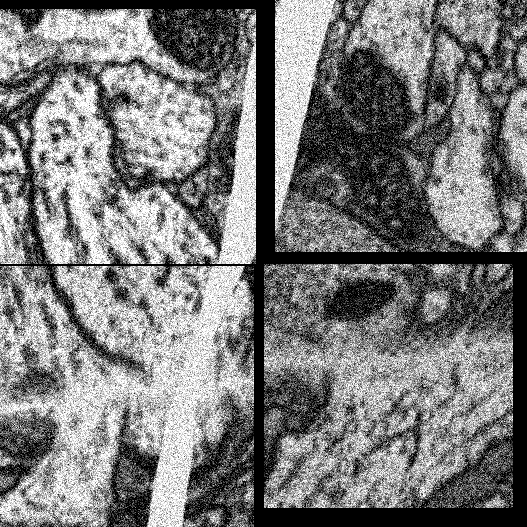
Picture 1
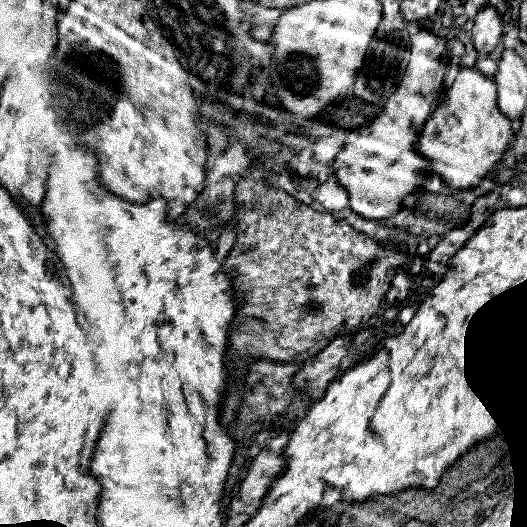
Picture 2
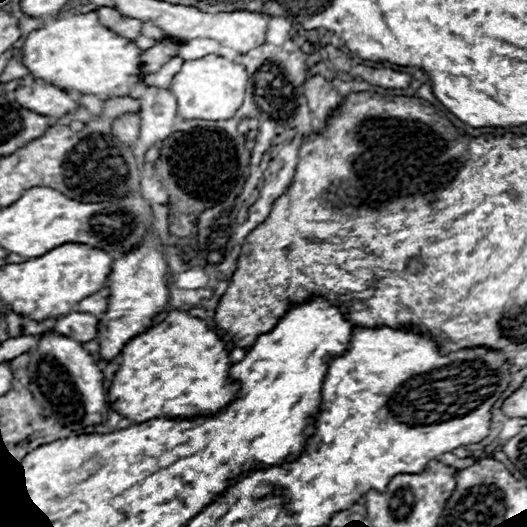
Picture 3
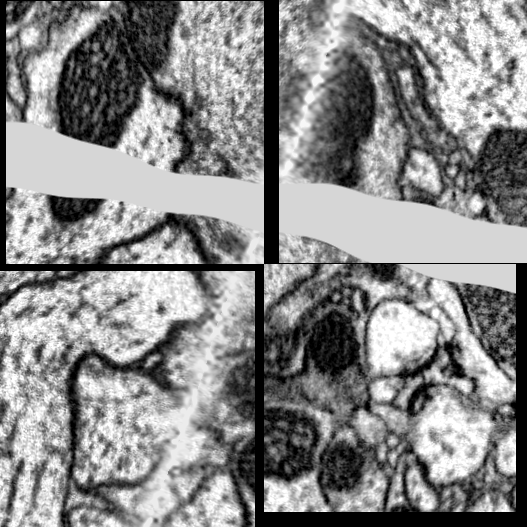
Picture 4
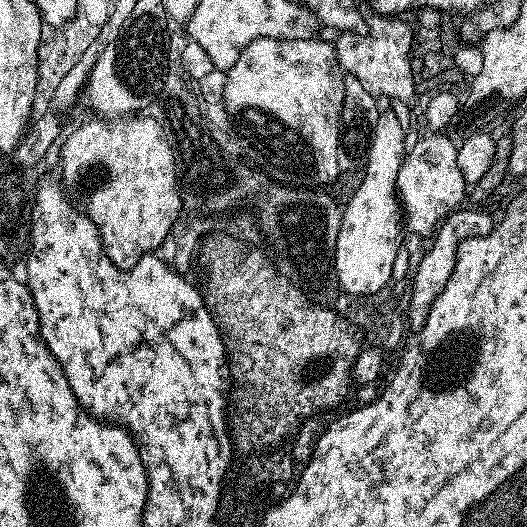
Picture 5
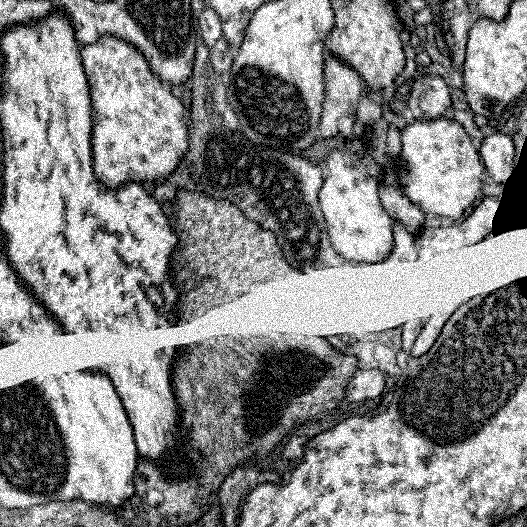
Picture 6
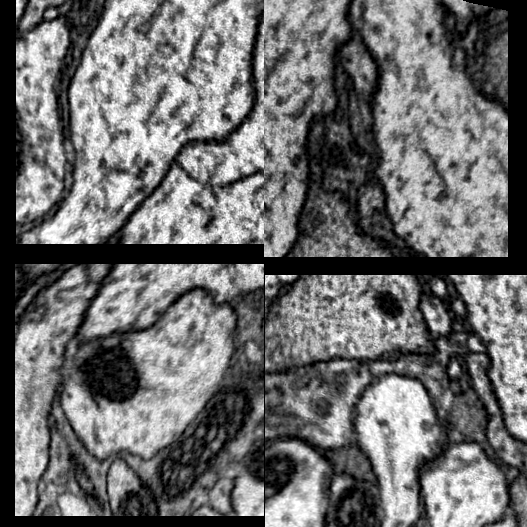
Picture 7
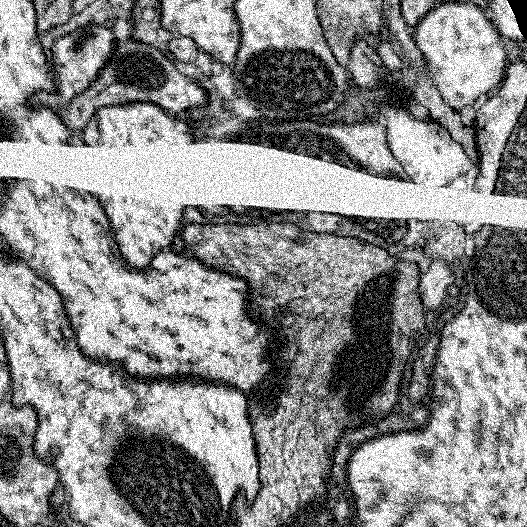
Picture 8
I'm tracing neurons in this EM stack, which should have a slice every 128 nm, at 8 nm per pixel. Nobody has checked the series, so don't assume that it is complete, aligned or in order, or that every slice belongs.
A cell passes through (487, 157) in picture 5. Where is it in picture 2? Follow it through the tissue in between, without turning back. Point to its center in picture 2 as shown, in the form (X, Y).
(512, 78)

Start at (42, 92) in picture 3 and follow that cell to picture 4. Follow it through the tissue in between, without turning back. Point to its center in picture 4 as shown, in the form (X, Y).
(419, 491)

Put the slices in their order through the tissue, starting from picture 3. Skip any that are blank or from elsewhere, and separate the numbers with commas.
3, 4, 8, 6, 1, 5, 7, 2

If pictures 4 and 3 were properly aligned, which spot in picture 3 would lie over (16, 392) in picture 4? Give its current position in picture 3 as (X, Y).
(220, 448)

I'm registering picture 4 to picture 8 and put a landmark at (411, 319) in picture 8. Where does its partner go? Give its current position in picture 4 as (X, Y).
(403, 152)

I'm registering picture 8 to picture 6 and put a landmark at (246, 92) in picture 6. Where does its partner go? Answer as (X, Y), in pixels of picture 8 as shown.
(248, 78)

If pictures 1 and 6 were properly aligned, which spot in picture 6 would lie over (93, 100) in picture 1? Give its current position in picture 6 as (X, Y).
(68, 94)

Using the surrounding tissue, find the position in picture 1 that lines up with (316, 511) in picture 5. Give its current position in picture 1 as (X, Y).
(341, 443)

